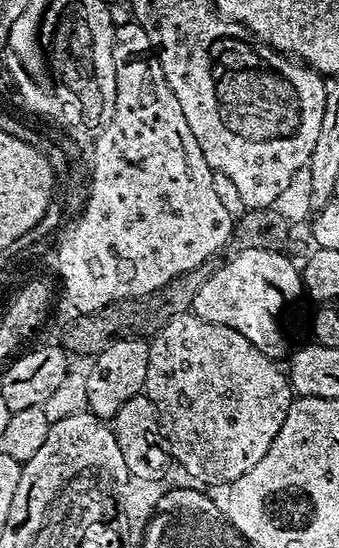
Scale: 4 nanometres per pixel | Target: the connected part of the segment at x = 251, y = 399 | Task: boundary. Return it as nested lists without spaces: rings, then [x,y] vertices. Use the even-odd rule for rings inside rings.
[[[191,311],[172,316],[162,330],[151,337],[148,345],[148,365],[144,392],[154,402],[160,419],[160,429],[168,445],[171,459],[184,467],[188,476],[204,484],[231,486],[246,470],[254,470],[262,462],[262,454],[270,450],[270,442],[282,430],[294,393],[287,371],[275,359],[267,356],[250,338],[242,338],[230,326],[206,322]]]

